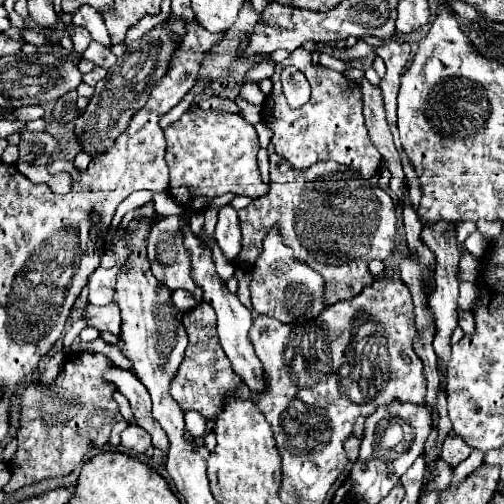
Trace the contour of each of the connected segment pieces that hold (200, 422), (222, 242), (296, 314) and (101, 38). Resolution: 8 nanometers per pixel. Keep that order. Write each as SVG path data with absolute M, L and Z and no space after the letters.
M185 412L185 426L195 438L205 438L209 434L207 420L197 412Z
M225 204L219 210L215 238L217 238L217 244L223 250L223 254L233 262L237 252L241 250L241 230L239 230L237 210L231 204Z
M277 228L265 236L263 252L253 268L251 278L251 300L257 314L269 314L287 324L301 324L313 320L313 316L325 308L325 304L321 304L321 276L307 264L293 258L291 248L281 244Z
M89 4L81 6L81 8L73 14L73 24L87 28L87 30L91 32L91 38L93 38L93 40L97 40L97 42L101 42L101 44L105 44L105 46L111 46L109 32L107 32L107 28L105 28L105 24L103 24L103 20L101 20L101 14L99 14L95 8L91 8Z

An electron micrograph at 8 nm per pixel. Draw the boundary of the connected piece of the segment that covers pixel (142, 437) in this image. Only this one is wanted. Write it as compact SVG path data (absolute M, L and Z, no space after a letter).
M129 424L123 432L121 432L121 444L125 448L131 448L135 452L145 452L149 446L151 446L151 440L149 440L149 434L137 426L137 424Z

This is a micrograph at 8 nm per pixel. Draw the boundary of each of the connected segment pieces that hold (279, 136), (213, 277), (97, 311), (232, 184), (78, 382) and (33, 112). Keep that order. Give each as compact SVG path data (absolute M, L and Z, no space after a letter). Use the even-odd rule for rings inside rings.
M297 48L291 52L291 56L277 64L275 74L271 76L273 90L263 102L263 122L271 128L273 138L271 146L279 156L283 156L287 162L291 162L295 168L309 168L323 160L335 160L339 164L345 164L353 170L357 170L363 178L377 176L383 156L375 148L375 144L369 140L365 120L363 120L363 96L361 86L347 76L323 66L315 64L311 60L309 50ZM285 66L297 66L305 78L311 84L311 98L301 108L289 108L283 88L281 88L281 72Z
M185 232L185 246L191 250L191 256L193 256L193 280L203 288L203 300L209 302L213 308L215 308L215 314L217 314L217 334L219 334L219 340L221 340L221 346L227 354L227 358L231 360L231 366L237 374L241 374L241 378L245 380L245 384L253 390L253 392L261 392L263 388L263 376L261 376L261 362L257 362L257 356L253 352L253 346L249 344L249 338L247 338L247 332L251 328L251 322L253 322L253 316L251 312L239 302L239 298L235 294L231 294L225 286L225 282L217 276L215 272L215 266L213 266L213 258L211 258L211 252L209 250L203 250L197 242L197 238L189 232Z
M109 302L105 306L87 306L89 324L97 330L107 330L115 336L121 332L121 310L117 302Z
M195 104L175 124L165 130L167 164L179 166L179 188L171 188L169 194L181 202L187 212L199 212L207 208L207 202L215 196L233 192L237 196L263 196L269 186L261 182L257 168L259 140L255 128L239 114L217 114L211 110L199 110Z
M75 352L67 358L53 384L31 384L25 388L21 394L21 428L17 432L19 450L11 460L11 480L3 488L5 494L13 494L43 478L67 476L91 452L101 450L109 442L113 424L121 420L119 406L113 400L115 384L103 378L109 368L115 368L115 364L103 354Z
M25 106L25 108L9 110L9 114L13 114L17 120L29 122L29 120L37 120L37 118L41 118L41 116L43 116L43 108L39 108L39 106Z

